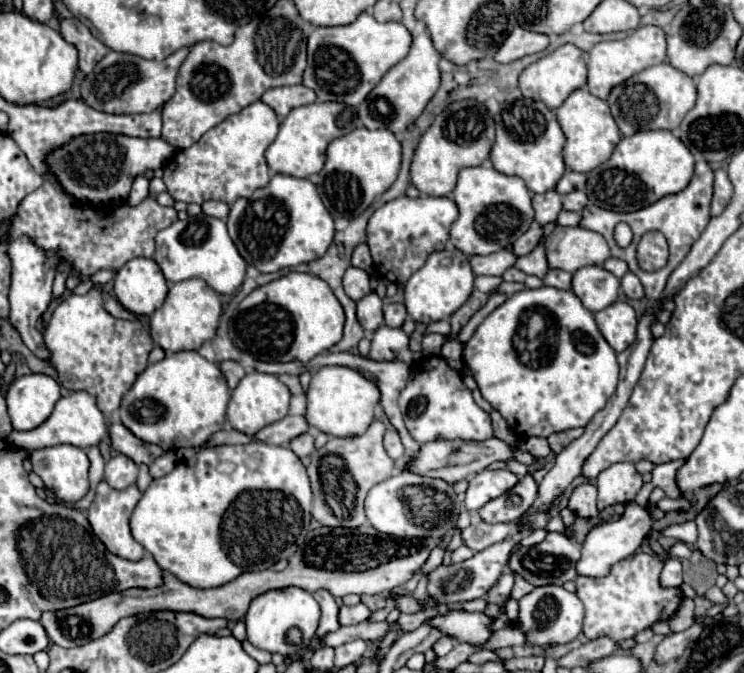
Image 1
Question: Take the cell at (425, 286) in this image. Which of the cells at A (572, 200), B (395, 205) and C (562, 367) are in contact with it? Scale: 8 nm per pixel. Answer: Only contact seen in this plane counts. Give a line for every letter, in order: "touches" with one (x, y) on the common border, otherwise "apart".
A: apart
B: touches (422, 264)
C: apart

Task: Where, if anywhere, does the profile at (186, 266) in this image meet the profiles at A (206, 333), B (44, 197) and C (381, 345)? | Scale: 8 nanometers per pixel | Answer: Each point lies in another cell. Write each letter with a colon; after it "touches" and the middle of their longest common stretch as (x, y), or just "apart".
A: touches (199, 278)
B: touches (157, 233)
C: apart

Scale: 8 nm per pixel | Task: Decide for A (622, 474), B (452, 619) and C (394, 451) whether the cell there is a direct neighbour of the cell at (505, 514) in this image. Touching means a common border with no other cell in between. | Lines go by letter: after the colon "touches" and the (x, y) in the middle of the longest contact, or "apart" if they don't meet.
A: apart
B: apart
C: apart

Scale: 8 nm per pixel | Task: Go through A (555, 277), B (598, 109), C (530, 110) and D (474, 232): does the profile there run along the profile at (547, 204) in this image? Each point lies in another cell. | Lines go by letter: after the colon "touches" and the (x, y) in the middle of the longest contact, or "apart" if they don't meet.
A: apart
B: apart
C: touches (543, 192)
D: touches (533, 208)

